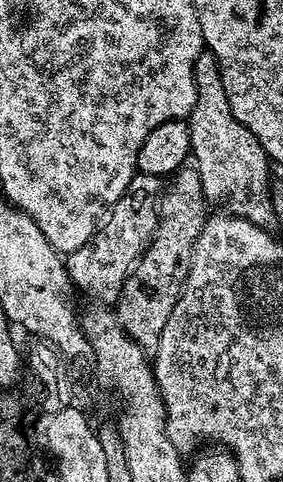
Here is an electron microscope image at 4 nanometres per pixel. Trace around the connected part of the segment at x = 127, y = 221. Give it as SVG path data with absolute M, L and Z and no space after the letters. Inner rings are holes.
M133 175L128 192L112 206L110 214L101 222L92 239L86 241L82 249L67 256L68 280L79 294L81 291L97 299L100 305L112 305L119 299L124 282L128 280L136 260L148 248L152 234L156 231L158 196L161 191L162 183L157 176Z

